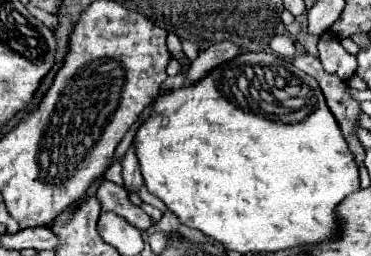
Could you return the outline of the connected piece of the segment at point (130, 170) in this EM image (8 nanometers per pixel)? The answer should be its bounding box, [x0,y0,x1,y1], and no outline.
[121,148,143,194]

